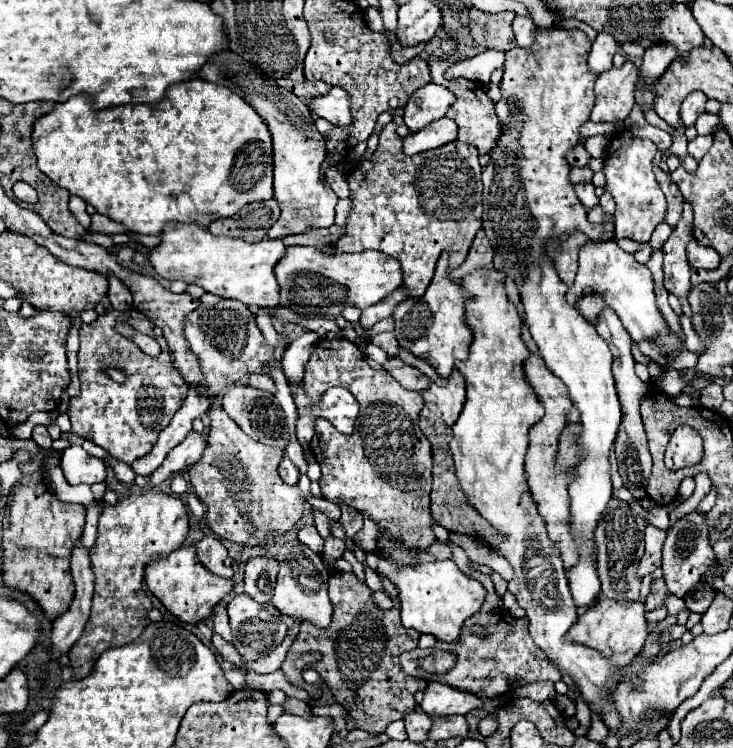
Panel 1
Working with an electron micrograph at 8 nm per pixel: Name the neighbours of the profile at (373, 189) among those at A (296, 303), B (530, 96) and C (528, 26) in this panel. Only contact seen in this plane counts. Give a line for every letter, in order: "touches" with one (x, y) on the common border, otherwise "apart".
A: touches (379, 251)
B: touches (482, 197)
C: apart

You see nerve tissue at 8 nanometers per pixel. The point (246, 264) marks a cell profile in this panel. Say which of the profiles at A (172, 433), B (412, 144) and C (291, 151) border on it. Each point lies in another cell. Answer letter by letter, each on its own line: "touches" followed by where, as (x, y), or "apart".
A: touches (239, 301)
B: apart
C: touches (274, 237)

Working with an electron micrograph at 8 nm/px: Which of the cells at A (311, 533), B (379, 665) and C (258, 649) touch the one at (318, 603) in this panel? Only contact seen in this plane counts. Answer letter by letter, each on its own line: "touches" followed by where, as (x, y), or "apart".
A: touches (307, 545)
B: touches (331, 605)
C: touches (275, 607)

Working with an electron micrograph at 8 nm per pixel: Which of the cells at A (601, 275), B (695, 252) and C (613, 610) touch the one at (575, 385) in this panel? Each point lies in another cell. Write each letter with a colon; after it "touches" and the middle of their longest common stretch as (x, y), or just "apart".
A: touches (566, 301)
B: apart
C: touches (590, 605)

